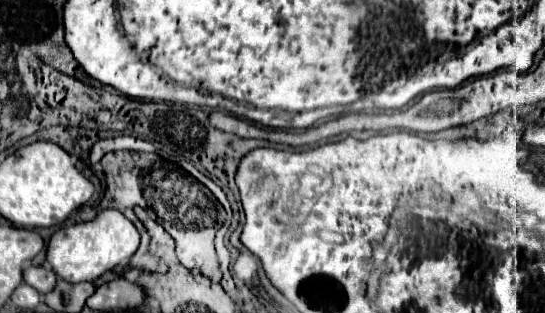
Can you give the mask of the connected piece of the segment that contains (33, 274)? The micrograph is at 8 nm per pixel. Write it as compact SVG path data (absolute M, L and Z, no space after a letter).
M40 265L40 267L24 269L24 281L28 285L32 285L34 289L38 289L42 295L46 295L48 291L52 291L52 287L56 285L58 277L56 277L56 273L50 267Z

